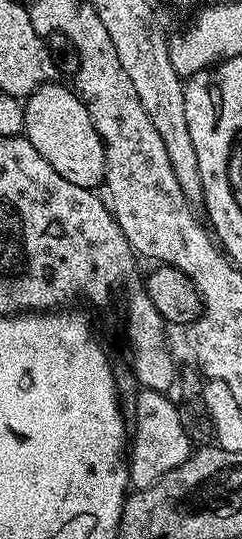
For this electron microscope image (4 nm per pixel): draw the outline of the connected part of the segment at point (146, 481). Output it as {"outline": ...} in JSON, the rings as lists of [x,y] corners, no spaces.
{"outline":[[[143,388],[139,392],[135,402],[135,432],[131,434],[128,464],[132,487],[146,490],[171,469],[185,463],[193,451],[193,444],[178,408],[164,391]]]}

